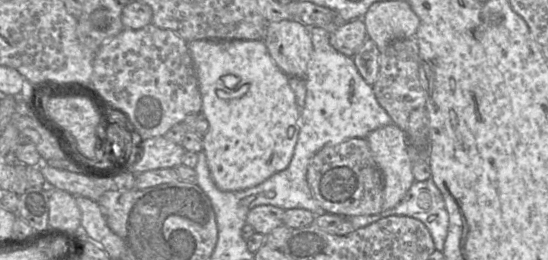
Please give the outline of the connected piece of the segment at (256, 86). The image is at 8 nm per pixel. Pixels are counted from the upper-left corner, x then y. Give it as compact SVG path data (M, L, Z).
M194 40L188 49L202 98L201 112L209 122L203 152L216 187L241 191L255 187L290 164L298 140L300 110L286 75L275 64L263 40Z

